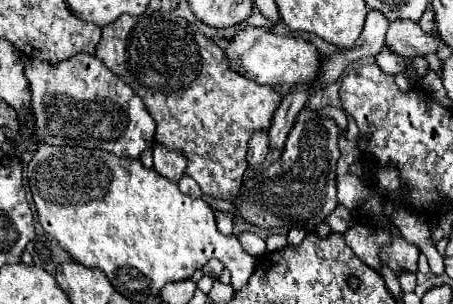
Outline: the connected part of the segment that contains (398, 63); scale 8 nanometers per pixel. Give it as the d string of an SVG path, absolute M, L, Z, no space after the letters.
M382 48L376 54L376 64L382 68L382 72L386 74L398 74L406 68L406 58L398 56L396 52L392 52L390 48Z

